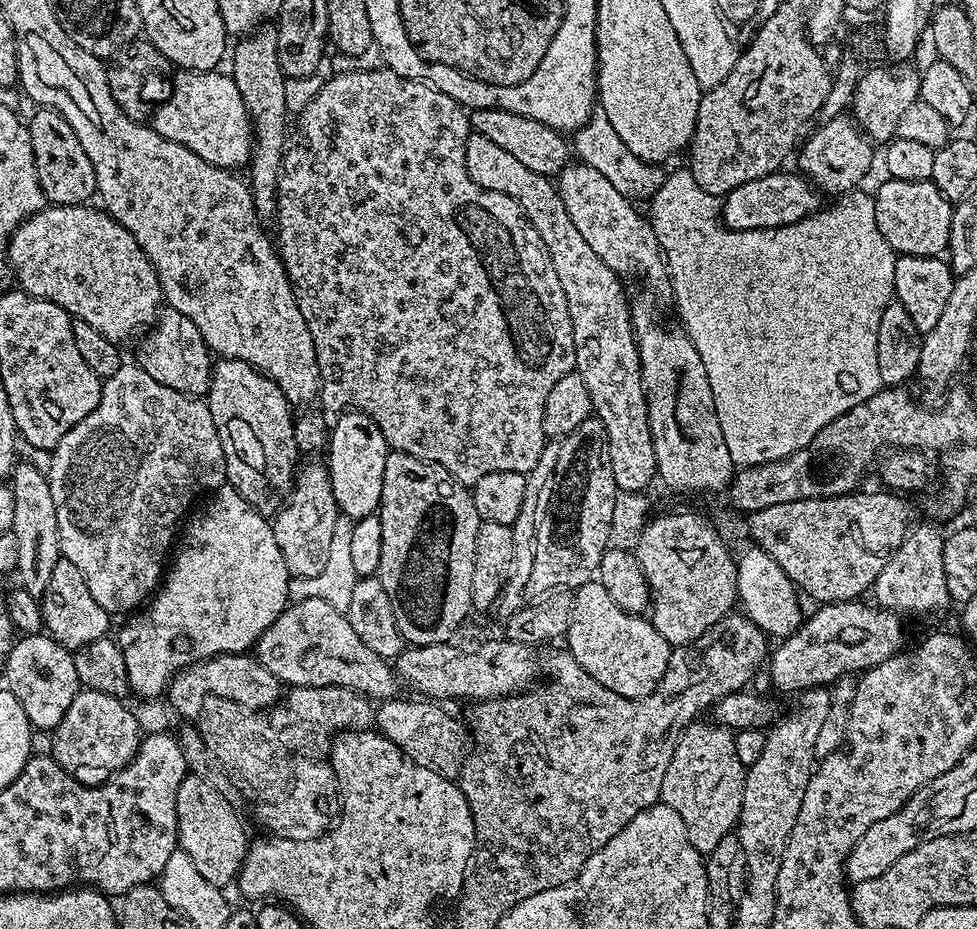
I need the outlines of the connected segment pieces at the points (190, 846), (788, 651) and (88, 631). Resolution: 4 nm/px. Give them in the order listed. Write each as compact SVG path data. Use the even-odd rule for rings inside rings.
M186 775L178 786L176 838L179 851L190 854L190 862L194 862L198 874L221 890L239 877L250 843L250 836L244 833L244 824L232 805L231 799L223 797L201 778Z
M863 599L843 600L837 604L820 604L817 612L807 617L797 632L783 637L780 644L771 649L766 661L766 672L772 679L772 684L780 692L799 694L808 688L830 686L838 677L848 674L863 674L869 668L874 668L886 662L891 656L899 653L905 647L904 628L900 625L901 613L892 612L888 608L873 607L871 603L863 604Z
M63 558L57 562L50 574L50 582L46 582L46 590L43 596L39 597L39 601L47 635L57 640L64 648L75 650L109 635L110 613L102 606L98 606L94 594L90 594L90 586L86 586L86 578L82 578L82 570L78 570L74 562Z

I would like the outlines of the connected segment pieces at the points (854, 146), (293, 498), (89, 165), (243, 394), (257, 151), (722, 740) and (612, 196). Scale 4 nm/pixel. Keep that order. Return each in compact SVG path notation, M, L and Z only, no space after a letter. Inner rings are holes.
M848 114L830 118L815 126L817 128L809 134L808 141L806 136L795 153L795 167L799 175L825 193L843 194L859 189L863 185L860 183L867 178L868 171L872 168L873 141L860 131L855 119Z
M308 462L301 472L299 469L295 473L294 487L271 521L274 538L278 538L278 550L282 550L282 558L293 577L314 576L323 570L335 520L341 515L334 502L327 467L314 463L318 462Z
M46 107L36 112L29 118L27 125L31 149L34 151L35 172L45 199L53 205L85 205L97 193L97 175L94 174L93 162L86 157L86 150L82 148L78 136L60 114Z
M220 358L213 363L206 403L222 442L227 483L257 508L260 496L268 492L264 480L280 480L280 476L272 476L272 472L280 472L276 464L284 464L284 472L294 472L294 458L297 458L298 451L292 437L293 409L270 377L244 360L231 358ZM236 456L240 456L240 464L236 464Z
M269 22L239 41L236 49L231 49L231 78L237 83L242 94L242 102L249 114L252 124L251 156L246 165L246 183L252 190L252 201L256 207L258 218L262 222L276 219L276 199L278 198L278 182L280 170L284 167L284 127L288 124L288 87L282 66L278 62L278 34L275 23Z
M709 722L691 723L678 738L674 758L670 758L670 766L666 769L666 776L662 781L660 800L670 810L678 810L682 822L686 822L686 834L690 838L690 846L702 854L707 854L722 842L722 838L733 835L742 810L742 794L744 793L744 778L746 767L738 760L735 753L735 735L722 724Z
M581 162L567 163L556 178L557 192L562 198L570 222L578 229L606 266L622 277L636 275L642 280L656 282L665 277L663 252L653 226L647 217L634 208L635 203L617 191L601 172Z

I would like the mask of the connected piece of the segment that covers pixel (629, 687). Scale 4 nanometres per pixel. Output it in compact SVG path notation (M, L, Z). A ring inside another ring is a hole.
M596 578L587 580L585 584L580 585L572 592L572 613L566 633L567 640L567 651L571 652L576 661L580 663L582 670L586 670L586 674L590 674L590 678L603 680L604 684L611 688L616 688L619 683L614 677L606 674L611 670L612 664L620 664L624 660L624 664L617 666L616 672L620 675L621 685L619 684L619 687L624 696L631 700L641 700L654 691L660 679L666 674L666 666L670 662L673 650L673 645L668 644L666 638L662 638L662 634L658 634L658 630L653 626L651 619L635 612L622 610L622 606L618 606L618 602L614 602L614 598L610 598L610 594L606 594L606 586L602 586L599 579ZM612 643L628 643L628 653L623 656L620 652L604 652L604 648L610 647Z

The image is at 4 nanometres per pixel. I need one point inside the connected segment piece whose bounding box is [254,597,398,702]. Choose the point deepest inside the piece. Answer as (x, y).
(310, 644)

